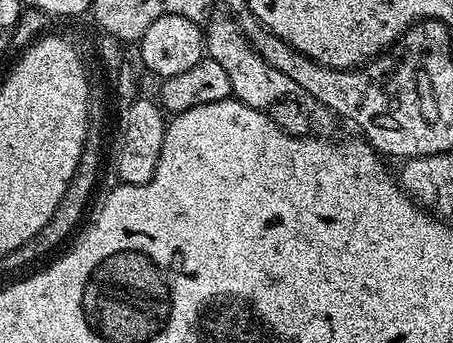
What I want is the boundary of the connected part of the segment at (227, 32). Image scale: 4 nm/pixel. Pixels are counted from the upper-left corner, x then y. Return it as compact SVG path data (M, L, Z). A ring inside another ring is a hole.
M212 16L207 19L206 54L207 57L218 60L218 64L222 64L222 69L226 71L226 76L230 76L232 97L250 108L263 111L267 111L269 106L279 102L303 99L304 90L298 88L298 84L294 84L294 80L290 80L290 76L278 72L278 68L266 64L266 60L262 60L262 56L258 56L258 52L248 42L248 37L241 32L235 18L223 17Z

